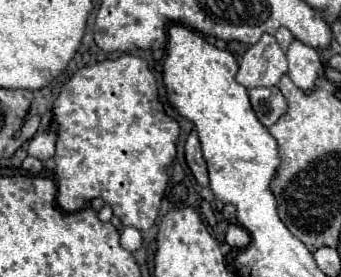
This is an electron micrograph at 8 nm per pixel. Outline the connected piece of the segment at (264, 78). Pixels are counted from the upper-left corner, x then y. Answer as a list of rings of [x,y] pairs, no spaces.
[[[263,34],[241,58],[237,82],[245,88],[277,86],[279,78],[287,74],[287,56],[271,34]]]

